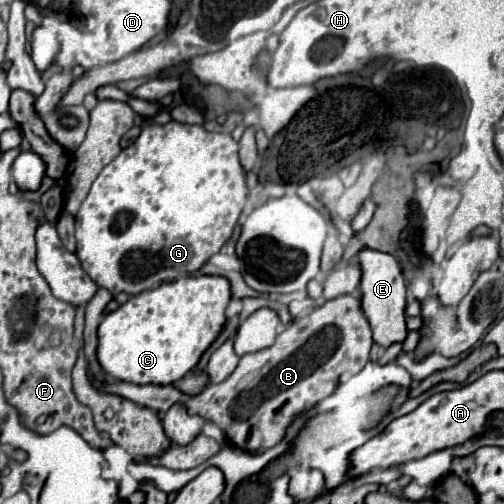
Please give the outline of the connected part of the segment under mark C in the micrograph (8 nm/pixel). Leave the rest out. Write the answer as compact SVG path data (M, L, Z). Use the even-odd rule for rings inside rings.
M189 275L173 283L163 283L155 289L143 291L123 303L117 311L107 313L99 325L97 357L103 371L119 381L137 385L169 385L183 379L207 351L207 347L219 337L225 325L225 309L231 301L231 287L225 277L215 275Z

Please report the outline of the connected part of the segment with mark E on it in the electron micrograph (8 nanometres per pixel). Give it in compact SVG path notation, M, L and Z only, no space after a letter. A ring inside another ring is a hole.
M363 249L359 253L359 263L363 269L361 305L363 305L363 311L369 319L369 325L373 329L373 341L381 347L389 347L393 343L403 343L409 333L407 331L407 317L405 317L407 289L405 289L405 281L403 281L397 259L393 255L381 253L381 251Z

